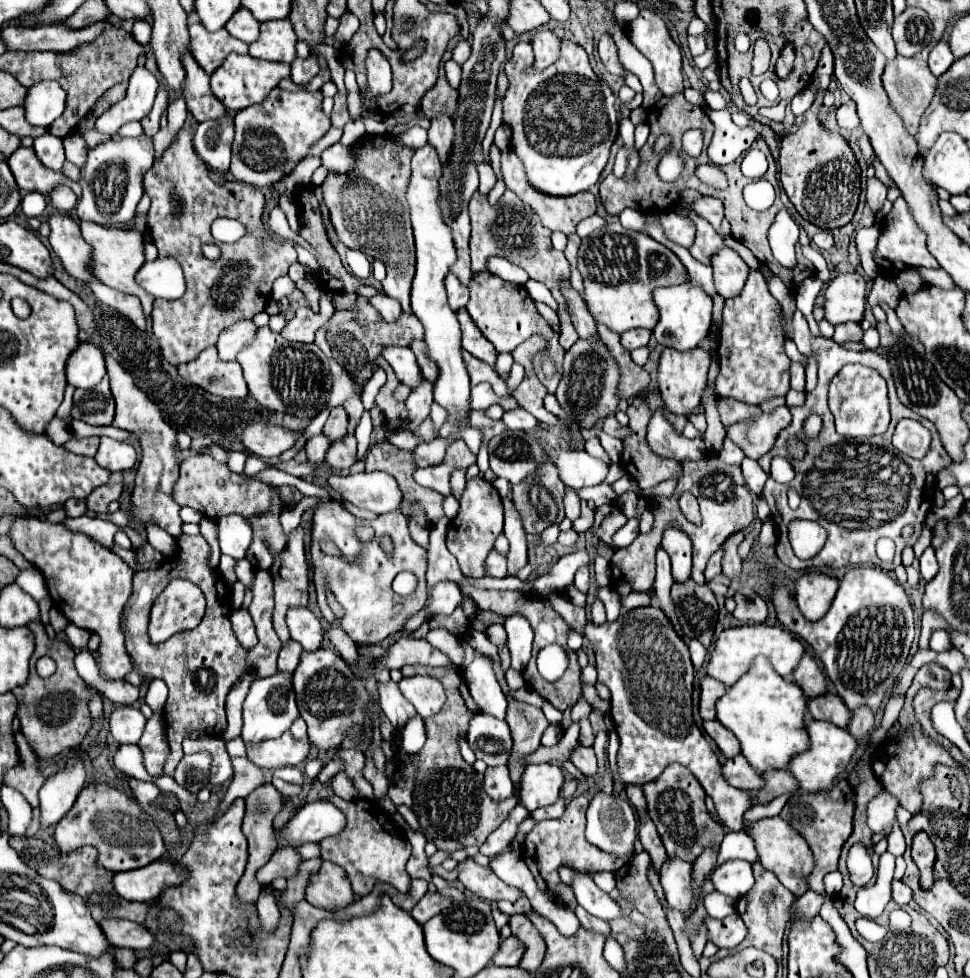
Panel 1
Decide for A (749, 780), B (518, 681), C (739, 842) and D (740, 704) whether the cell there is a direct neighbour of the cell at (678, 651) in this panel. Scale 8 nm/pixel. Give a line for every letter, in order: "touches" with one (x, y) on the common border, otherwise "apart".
A: touches (732, 785)
B: apart
C: touches (734, 831)
D: apart

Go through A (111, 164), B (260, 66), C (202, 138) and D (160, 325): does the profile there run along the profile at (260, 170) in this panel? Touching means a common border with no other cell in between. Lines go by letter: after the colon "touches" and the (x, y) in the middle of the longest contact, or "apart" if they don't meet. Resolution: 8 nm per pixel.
A: apart
B: touches (258, 102)
C: touches (231, 143)
D: touches (245, 183)

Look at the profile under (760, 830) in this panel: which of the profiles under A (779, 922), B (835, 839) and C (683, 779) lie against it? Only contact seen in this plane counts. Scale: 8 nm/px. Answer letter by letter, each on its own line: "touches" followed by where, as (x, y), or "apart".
A: touches (777, 878)
B: touches (807, 844)
C: apart

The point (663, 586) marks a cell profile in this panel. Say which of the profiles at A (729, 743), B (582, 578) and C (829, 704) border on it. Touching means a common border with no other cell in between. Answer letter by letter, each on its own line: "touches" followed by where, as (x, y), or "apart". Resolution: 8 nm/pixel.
A: apart
B: apart
C: apart

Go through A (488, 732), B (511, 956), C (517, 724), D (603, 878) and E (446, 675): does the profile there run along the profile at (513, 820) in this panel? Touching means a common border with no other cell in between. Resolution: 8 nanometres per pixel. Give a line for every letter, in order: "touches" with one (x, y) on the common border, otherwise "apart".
A: apart
B: apart
C: apart
D: apart
E: touches (499, 825)

